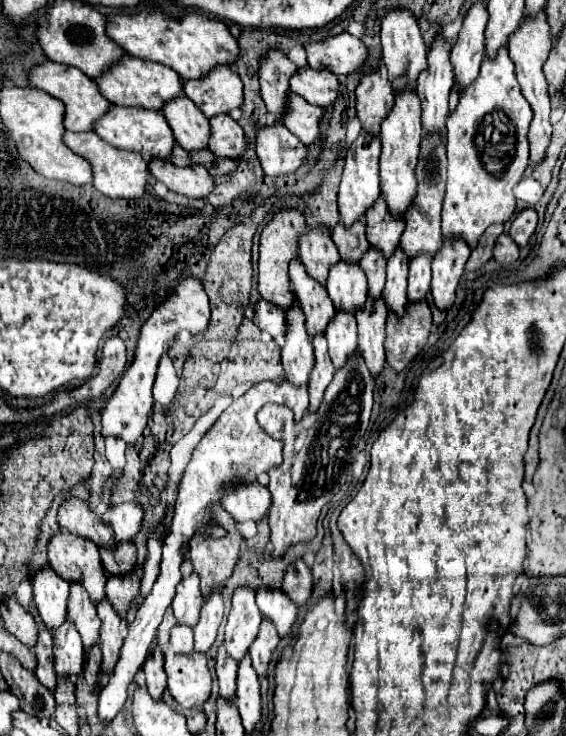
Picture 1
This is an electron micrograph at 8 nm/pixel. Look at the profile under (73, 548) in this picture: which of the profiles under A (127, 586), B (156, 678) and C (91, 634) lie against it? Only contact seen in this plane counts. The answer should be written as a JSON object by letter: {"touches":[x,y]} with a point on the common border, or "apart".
{"A":{"touches":[104,585]},"B":"apart","C":{"touches":[84,590]}}

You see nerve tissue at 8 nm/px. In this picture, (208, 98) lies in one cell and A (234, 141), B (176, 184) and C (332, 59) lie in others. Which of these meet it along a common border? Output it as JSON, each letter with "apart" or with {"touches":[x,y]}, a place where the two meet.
{"A":{"touches":[218,113]},"B":"apart","C":"apart"}

